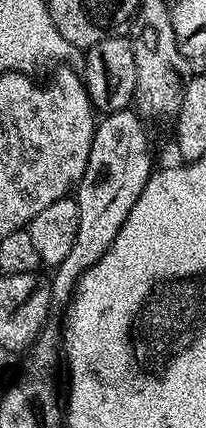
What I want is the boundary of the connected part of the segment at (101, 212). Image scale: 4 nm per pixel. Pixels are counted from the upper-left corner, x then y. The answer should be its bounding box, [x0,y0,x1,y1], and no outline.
[49,108,152,304]

